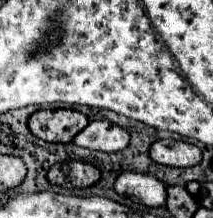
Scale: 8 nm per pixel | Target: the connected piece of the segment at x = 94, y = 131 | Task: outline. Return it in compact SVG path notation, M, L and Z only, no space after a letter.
M99 119L99 121L91 121L73 141L85 149L111 153L111 151L125 149L131 141L131 135L123 127L113 125L105 119Z

